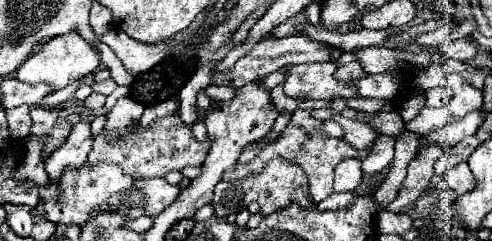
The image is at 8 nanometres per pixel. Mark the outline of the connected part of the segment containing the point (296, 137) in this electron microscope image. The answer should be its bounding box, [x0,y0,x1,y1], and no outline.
[223,110,371,204]

